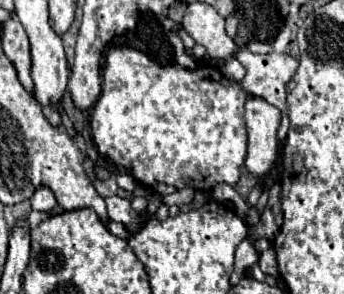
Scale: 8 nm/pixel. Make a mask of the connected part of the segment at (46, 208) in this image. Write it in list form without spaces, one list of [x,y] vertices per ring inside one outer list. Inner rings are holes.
[[[40,187],[40,189],[36,189],[36,193],[32,195],[30,203],[32,203],[32,209],[42,211],[42,213],[52,213],[52,209],[56,207],[54,193],[52,193],[48,187]]]

